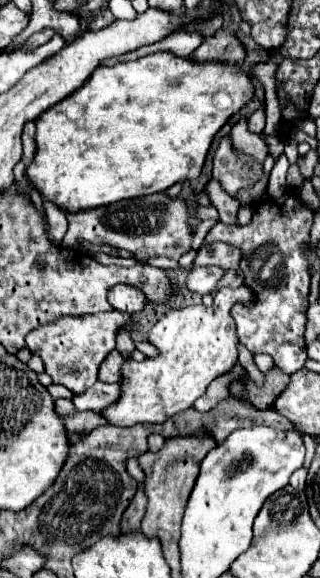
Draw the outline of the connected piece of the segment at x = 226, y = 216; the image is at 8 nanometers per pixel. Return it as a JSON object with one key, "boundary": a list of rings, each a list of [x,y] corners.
{"boundary":[[[210,178],[206,188],[204,188],[206,196],[210,198],[210,204],[218,210],[220,214],[220,222],[224,224],[234,224],[234,218],[236,218],[236,212],[240,208],[240,202],[236,198],[232,198],[230,194],[224,192],[222,184],[216,180],[216,178]]]}

